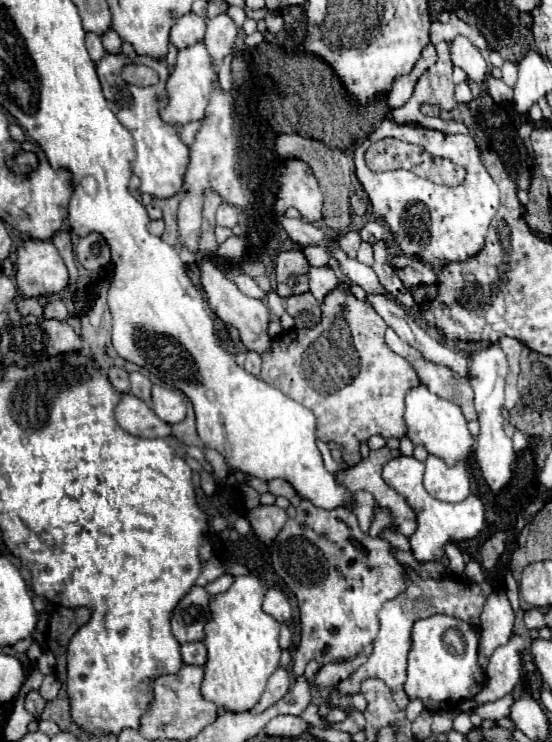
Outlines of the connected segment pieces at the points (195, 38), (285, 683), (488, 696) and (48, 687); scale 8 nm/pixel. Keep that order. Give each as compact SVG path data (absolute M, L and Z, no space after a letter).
M194 12L184 14L170 30L170 42L180 50L180 48L188 48L192 44L202 42L206 32L206 22L204 18L196 16Z
M284 666L276 668L276 672L270 676L270 680L268 680L268 684L266 684L266 690L264 690L260 702L258 702L250 712L252 712L252 714L260 714L260 712L264 712L266 708L270 708L272 704L276 704L276 702L290 690L290 684L292 684L292 682L290 682L288 668L284 668Z
M512 636L506 646L494 650L486 668L486 686L474 696L474 700L496 702L514 690L522 676L522 656L526 650L524 644L524 638Z
M48 674L48 676L44 676L44 682L38 692L44 700L54 700L58 696L58 690L60 690L60 680L54 674Z

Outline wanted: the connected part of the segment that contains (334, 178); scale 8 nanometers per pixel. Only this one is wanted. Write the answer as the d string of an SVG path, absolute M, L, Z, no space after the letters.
M282 134L276 140L276 152L280 158L302 158L304 162L310 164L310 168L314 170L314 176L320 184L320 190L324 194L324 208L322 208L322 218L326 220L328 228L332 228L334 232L346 232L348 226L352 224L350 220L350 190L348 184L350 182L350 168L352 168L352 158L346 156L340 150L330 150L326 148L322 142L312 140L312 138L302 138L298 134Z

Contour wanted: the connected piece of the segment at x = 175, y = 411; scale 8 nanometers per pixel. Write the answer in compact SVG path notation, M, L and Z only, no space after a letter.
M152 386L152 410L156 416L168 424L182 422L186 416L186 396L176 388Z

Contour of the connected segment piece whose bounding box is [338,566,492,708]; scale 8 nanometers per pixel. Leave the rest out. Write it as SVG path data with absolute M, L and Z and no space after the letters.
M410 566L406 568L404 576L412 576L412 578L404 578L406 590L400 596L396 596L394 600L388 600L382 606L380 614L378 614L380 632L378 632L378 638L374 640L374 650L372 650L370 658L348 680L338 684L338 692L342 692L342 694L358 694L358 688L366 678L378 678L390 688L394 702L400 708L406 708L406 704L410 702L410 698L404 692L406 656L408 656L408 650L412 646L412 626L414 626L414 622L420 620L420 618L434 616L434 614L448 614L448 616L456 616L458 620L464 620L464 622L468 622L472 626L478 626L482 608L484 608L488 596L492 594L490 584L486 580L480 582L480 584L472 584L472 582L466 582L462 578L448 576L448 574L444 578L426 580L426 578L420 578L418 572L414 568L410 568Z

